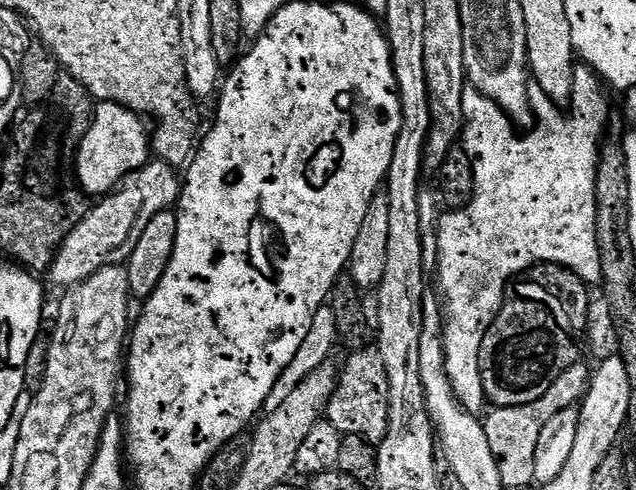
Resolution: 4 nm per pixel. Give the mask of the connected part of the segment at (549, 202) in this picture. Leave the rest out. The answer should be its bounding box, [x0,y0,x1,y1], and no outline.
[436,67,610,413]

